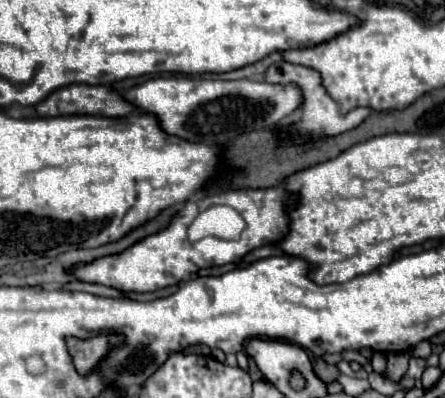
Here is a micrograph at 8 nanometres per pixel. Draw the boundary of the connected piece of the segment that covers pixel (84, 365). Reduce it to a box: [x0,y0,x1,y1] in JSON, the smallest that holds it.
[69,335,117,373]

